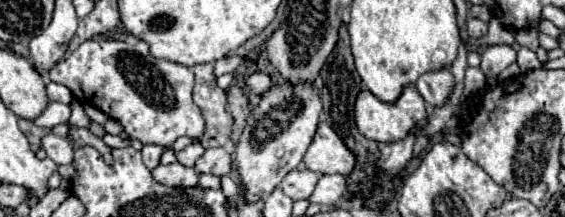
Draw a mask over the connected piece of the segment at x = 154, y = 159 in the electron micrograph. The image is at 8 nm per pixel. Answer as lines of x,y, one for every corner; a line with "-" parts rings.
144,145
142,147
142,159
148,169
154,169
160,163
160,155
164,153
162,145

